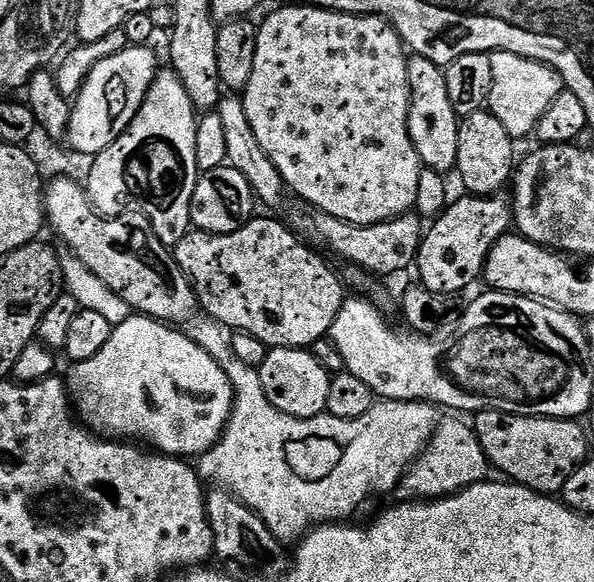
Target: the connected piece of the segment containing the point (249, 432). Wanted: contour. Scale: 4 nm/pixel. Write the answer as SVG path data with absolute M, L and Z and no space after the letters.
M201 316L188 323L187 333L191 341L199 344L199 348L206 350L220 364L223 372L227 372L227 380L231 380L231 388L233 389L233 410L229 413L229 422L225 425L225 431L221 434L221 439L212 448L200 455L198 462L201 463L196 463L195 469L206 483L213 482L209 484L228 490L230 494L235 495L243 504L247 504L247 508L254 510L263 520L263 524L267 524L267 528L271 528L273 535L283 544L296 544L300 542L318 524L341 524L346 520L352 519L349 517L368 500L369 493L372 490L378 490L381 494L387 493L388 490L391 490L391 492L396 491L401 483L401 479L406 474L406 470L424 453L426 446L437 430L439 423L439 415L437 416L439 414L438 407L427 402L390 402L388 400L377 400L374 401L371 412L367 412L367 416L359 416L359 420L339 420L335 416L331 416L328 412L320 414L318 418L287 416L283 412L279 412L267 400L267 396L263 392L263 384L259 377L258 367L243 364L243 360L239 360L235 356L231 334L226 327L215 321L214 318Z

